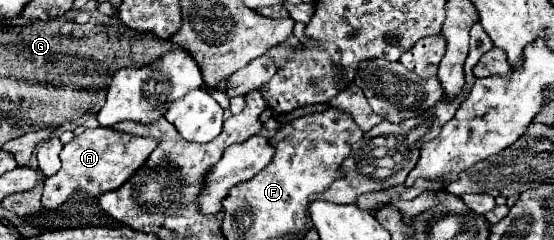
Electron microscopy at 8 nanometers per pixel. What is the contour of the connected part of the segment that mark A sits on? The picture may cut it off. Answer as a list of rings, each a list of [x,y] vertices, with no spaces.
[[[95,128],[85,130],[83,134],[75,136],[69,144],[61,150],[61,170],[45,180],[45,190],[41,204],[45,210],[55,210],[61,206],[75,190],[83,190],[89,196],[99,196],[109,190],[117,190],[155,150],[157,140],[131,136],[113,128]]]

